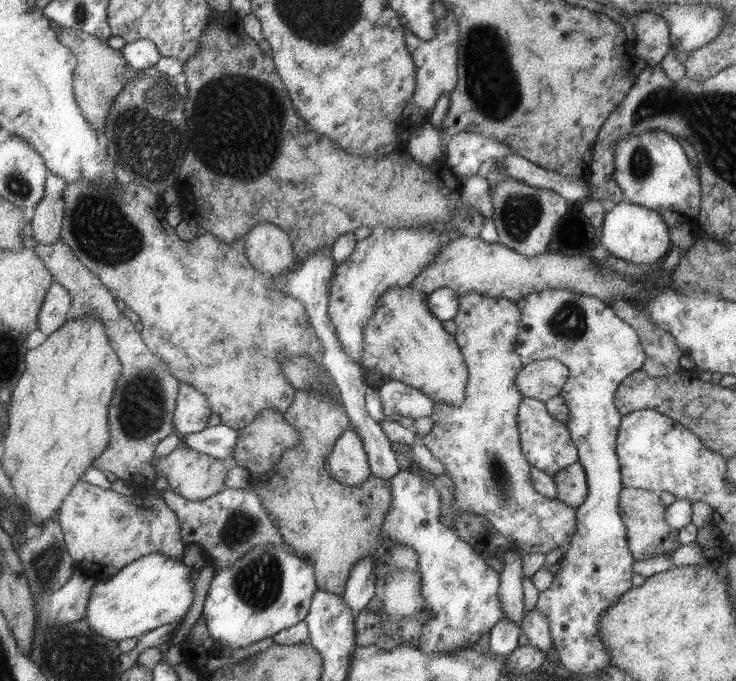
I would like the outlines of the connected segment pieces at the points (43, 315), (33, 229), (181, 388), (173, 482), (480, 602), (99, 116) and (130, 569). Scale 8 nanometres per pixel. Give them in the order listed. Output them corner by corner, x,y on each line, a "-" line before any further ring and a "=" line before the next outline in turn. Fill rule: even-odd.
52,282
46,292
42,308
38,312
38,330
47,336
58,330
65,322
69,308
67,289
59,283
=
46,172
45,194
34,206
34,214
27,228
37,243
53,244
60,238
61,219
64,215
62,192
66,182
52,172
=
178,383
177,406
174,408
174,430
181,438
207,427
210,405
206,397
191,383
=
183,443
177,445
167,456
158,458
152,467
156,474
161,474
166,480
165,490
173,491
190,501
200,501
221,491
228,468
224,461
198,453
=
399,469
390,478
390,493
390,507
382,522
380,536
383,540
391,539
397,544
411,547
417,553
418,569
421,572
421,593
423,600
427,600
428,613
428,619
421,628
418,647
424,653
452,653
459,647
475,644
481,634
505,617
501,601
498,600
498,584
501,577
485,563
473,546
457,538
450,524
439,523
440,498
429,479
=
60,27
58,39
74,53
75,60
77,61
73,74
74,99
77,101
82,115
86,117
86,121
91,128
100,134
104,128
103,124
105,124
108,111
118,96
119,91
130,80
143,76
143,70
136,71
132,69
126,63
120,50
114,50
109,47
106,41
96,37
94,34
=
147,553
127,563
106,582
91,587
85,618
99,636
115,642
139,637
161,625
178,627
193,600
195,574
195,570
175,557

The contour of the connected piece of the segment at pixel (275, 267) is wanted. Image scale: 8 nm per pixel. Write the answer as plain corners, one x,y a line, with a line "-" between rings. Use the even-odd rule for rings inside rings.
257,223
243,238
247,260
260,273
283,275
298,264
290,237
275,225

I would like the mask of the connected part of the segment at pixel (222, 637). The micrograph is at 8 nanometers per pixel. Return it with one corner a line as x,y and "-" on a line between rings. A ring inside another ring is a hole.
267,543
214,570
202,617
209,636
234,651
303,621
316,590
314,566
309,561
297,556
286,543

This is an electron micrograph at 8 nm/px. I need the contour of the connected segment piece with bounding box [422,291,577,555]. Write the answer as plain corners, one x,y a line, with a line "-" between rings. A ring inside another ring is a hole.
469,291
459,296
458,310
452,320
455,325
453,336
458,341
469,372
469,380
464,389
466,398
461,407
434,403
434,411
429,416
433,426
422,436
422,444
444,466
446,475
452,480
454,506
457,509
463,506
463,510
482,516
520,554
541,552
545,555
555,548
559,548
564,554
570,548
577,528
577,513
562,501
545,498
534,489
530,479
531,466
523,456
521,437
517,431
517,406
523,396
514,379
524,363
514,349
520,326
518,305
505,297
488,297

